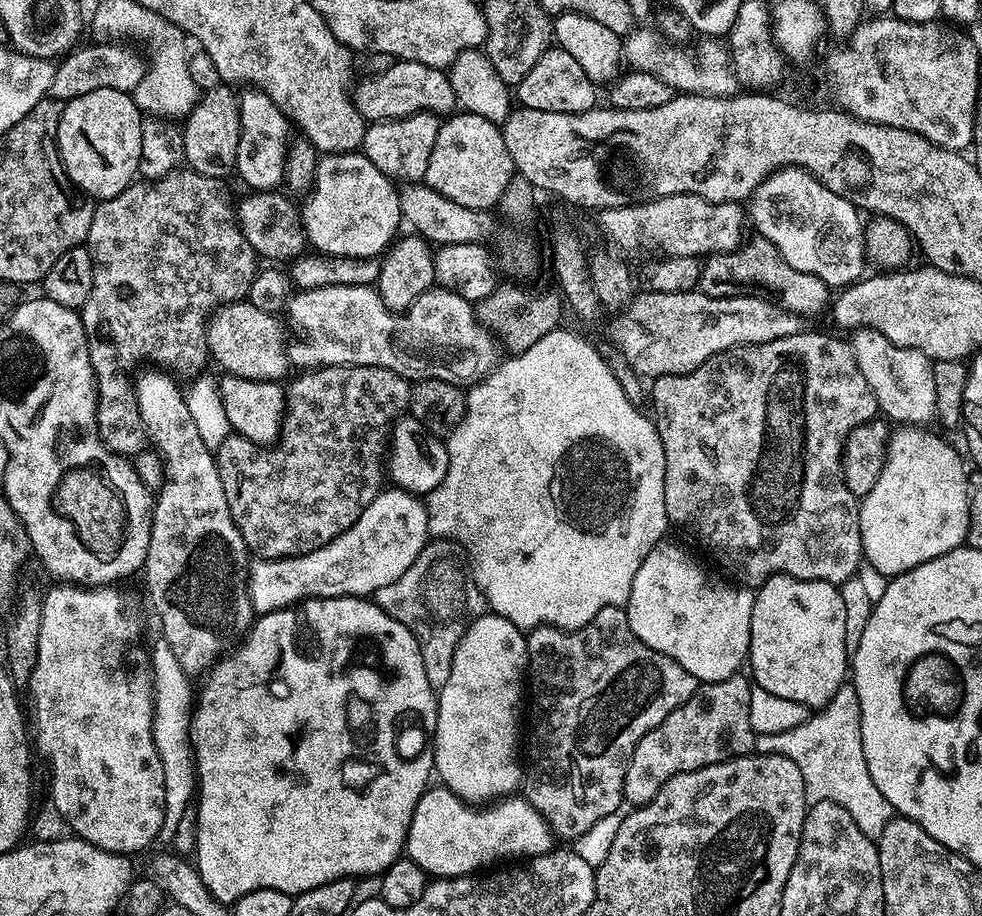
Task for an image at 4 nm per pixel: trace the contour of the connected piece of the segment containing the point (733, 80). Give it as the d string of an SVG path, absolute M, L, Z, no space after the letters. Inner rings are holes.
M637 27L622 44L622 56L629 69L654 74L672 88L673 93L689 96L731 96L737 91L738 79L733 71L730 53L716 38L700 38L697 44L683 48L655 27ZM674 43L674 44L671 44Z

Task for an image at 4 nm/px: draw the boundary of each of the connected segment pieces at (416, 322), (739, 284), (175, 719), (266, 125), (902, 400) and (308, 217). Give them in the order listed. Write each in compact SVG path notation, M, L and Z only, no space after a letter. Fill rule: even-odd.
M334 285L325 288L306 289L297 291L295 295L289 299L286 305L286 313L288 312L288 324L292 327L292 336L296 340L288 340L286 344L286 355L293 365L296 364L300 370L315 370L318 368L329 368L330 366L342 366L343 364L353 364L354 366L378 366L386 370L394 370L394 374L401 376L403 380L415 382L417 380L441 380L442 382L450 382L461 386L471 386L480 380L484 380L494 371L496 365L501 363L502 352L501 345L498 343L497 337L482 324L476 316L476 310L473 301L462 298L458 294L454 294L450 290L433 286L428 291L422 293L411 306L404 309L403 312L394 312L382 302L379 292L375 287L366 285Z
M759 234L753 235L753 237L753 240L745 239L740 247L733 249L732 252L714 252L708 256L700 269L699 291L706 293L707 296L763 296L771 298L786 310L797 312L806 318L811 317L810 314L814 312L820 312L823 308L825 311L829 307L830 288L824 284L822 278L794 269L775 248L774 243L768 241L766 237Z
M156 638L150 644L152 657L152 733L154 746L158 750L158 758L162 762L164 775L164 789L166 790L166 806L162 818L162 828L159 839L172 840L180 823L184 820L184 811L189 811L194 800L194 791L197 789L196 763L192 755L192 741L190 737L190 709L194 704L194 688L189 673L182 670L174 650L170 650L170 642L163 638Z
M244 90L239 93L240 137L235 175L240 175L252 190L276 190L284 178L284 153L288 148L290 121L265 92ZM248 91L248 92L244 92Z
M869 328L855 329L853 336L856 337L851 337L850 343L858 358L858 370L862 370L862 378L866 378L866 386L874 394L877 409L889 421L897 420L895 423L900 426L931 425L931 420L937 419L933 361L926 354L898 346Z
M359 151L321 155L310 191L303 199L304 205L301 203L298 208L300 223L307 243L317 253L350 259L376 258L401 231L397 185Z

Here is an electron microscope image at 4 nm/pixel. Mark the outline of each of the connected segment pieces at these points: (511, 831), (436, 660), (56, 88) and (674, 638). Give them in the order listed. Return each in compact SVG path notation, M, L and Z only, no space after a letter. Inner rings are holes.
M432 786L422 794L418 806L414 806L406 856L432 878L470 876L491 869L496 866L491 864L499 860L545 856L553 851L552 840L554 833L542 814L519 795L497 799L487 806L473 806L449 788Z
M439 538L429 539L422 554L414 558L414 566L410 566L410 570L406 570L402 578L390 582L390 586L382 586L382 590L374 594L374 603L386 610L390 618L402 622L402 626L406 626L416 636L416 641L420 643L422 662L426 666L426 678L430 678L430 686L437 690L444 688L450 678L450 668L454 666L454 656L464 638L464 632L486 612L484 595L472 577L467 552L455 540Z
M92 43L96 44L88 44L85 48L77 47L59 61L52 83L51 99L67 102L82 94L90 94L90 90L107 88L131 93L142 82L146 71L145 57L143 60L134 49L127 48L124 44Z
M668 543L656 544L654 550L646 554L646 562L638 566L638 574L634 574L634 586L626 605L630 630L634 630L637 638L646 642L650 650L666 658L674 658L674 662L678 662L678 666L682 666L682 670L689 672L697 682L713 684L737 675L748 659L755 591L751 587L737 586L727 579L724 581L711 576L686 549Z

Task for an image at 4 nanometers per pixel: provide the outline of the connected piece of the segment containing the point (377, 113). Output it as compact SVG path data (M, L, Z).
M396 60L389 64L392 65L385 72L366 77L357 88L355 85L351 89L352 103L365 121L401 120L403 116L415 112L448 114L457 107L449 73L445 69L426 66L413 60Z

